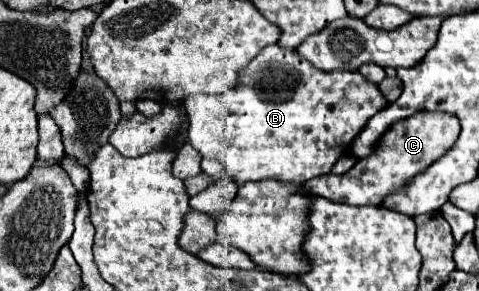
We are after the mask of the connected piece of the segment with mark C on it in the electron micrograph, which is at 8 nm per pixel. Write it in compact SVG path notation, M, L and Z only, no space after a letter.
M415 113L409 119L403 119L391 127L391 131L379 141L377 149L367 157L355 163L355 167L345 175L321 175L309 181L309 191L313 195L331 199L335 203L347 205L381 205L381 201L401 189L415 173L427 169L437 161L449 147L453 147L459 135L459 119L449 113Z

